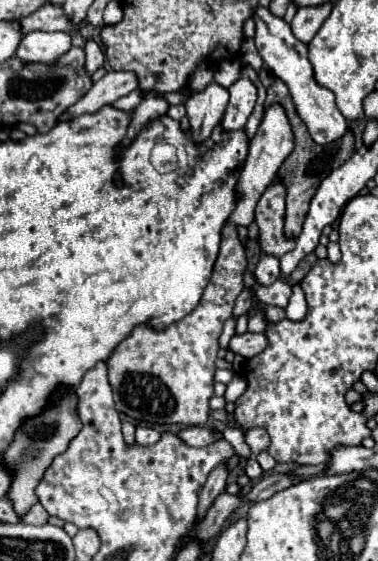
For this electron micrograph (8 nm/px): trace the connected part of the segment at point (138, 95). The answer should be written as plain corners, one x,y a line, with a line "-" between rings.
132,91
132,93
128,93
126,97
122,97
122,99
118,99
118,101
114,101
112,103
112,107
114,109
120,109
120,111
130,111
130,109
134,109
138,103
142,101
142,91

